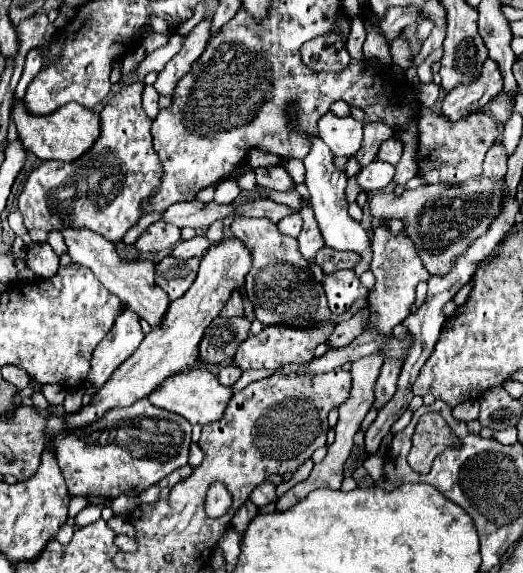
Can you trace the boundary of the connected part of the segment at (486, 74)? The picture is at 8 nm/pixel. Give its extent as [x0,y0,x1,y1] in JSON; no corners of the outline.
[442,59,504,121]

